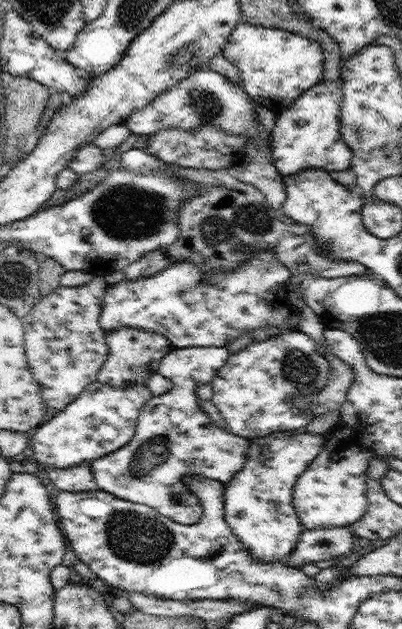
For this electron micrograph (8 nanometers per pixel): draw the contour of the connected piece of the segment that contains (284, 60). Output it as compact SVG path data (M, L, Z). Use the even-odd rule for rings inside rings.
M241 21L231 33L222 54L239 69L245 92L262 107L279 115L305 91L321 83L325 56L317 42L275 27L250 25Z

